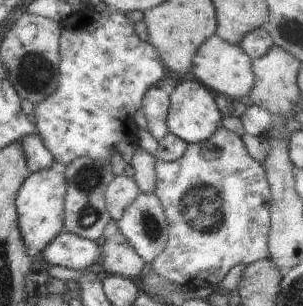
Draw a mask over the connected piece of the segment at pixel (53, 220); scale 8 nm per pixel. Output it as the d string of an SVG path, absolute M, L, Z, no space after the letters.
M43 168L31 172L21 184L16 195L16 210L18 226L28 251L34 255L55 239L55 236L64 229L64 199L67 191L66 177L53 168Z

